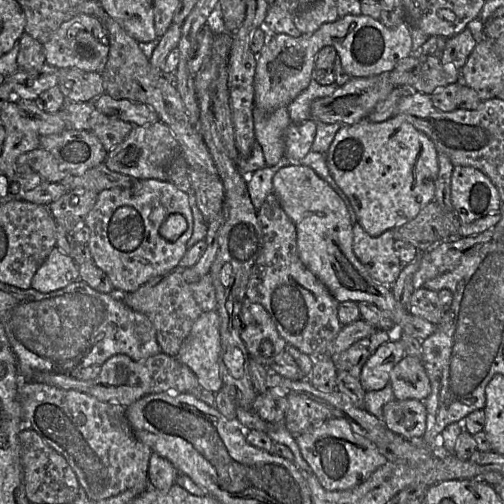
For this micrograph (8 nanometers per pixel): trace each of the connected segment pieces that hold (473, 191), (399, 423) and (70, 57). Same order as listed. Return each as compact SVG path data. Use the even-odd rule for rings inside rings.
M469 166L454 167L451 200L462 225L500 211L502 205L498 189L490 178Z
M394 400L385 405L382 417L386 426L405 438L421 438L426 432L427 410L424 401Z
M78 14L63 22L43 44L45 63L57 69L76 68L101 73L109 55L108 32L100 20L86 14Z

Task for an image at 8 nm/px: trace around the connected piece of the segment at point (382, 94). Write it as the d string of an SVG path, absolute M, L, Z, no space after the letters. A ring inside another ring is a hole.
M390 71L376 76L351 78L346 84L339 86L332 95L311 103L312 120L345 125L356 124L367 118L376 105L384 100L395 87L390 82Z

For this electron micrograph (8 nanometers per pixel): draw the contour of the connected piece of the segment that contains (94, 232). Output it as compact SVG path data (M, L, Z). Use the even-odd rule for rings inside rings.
M136 180L128 188L111 188L98 193L84 220L89 230L87 247L93 263L108 277L117 294L134 292L155 277L179 268L193 233L193 214L187 193L168 181ZM172 214L185 217L188 228L175 242L161 237L162 223Z

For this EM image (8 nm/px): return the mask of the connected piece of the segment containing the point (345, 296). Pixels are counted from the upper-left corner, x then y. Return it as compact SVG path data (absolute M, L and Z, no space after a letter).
M290 164L273 177L273 192L297 232L297 250L304 266L339 302L367 302L381 309L403 331L420 341L427 339L437 325L416 317L394 298L388 285L373 280L353 251L353 225L347 207L333 188L310 167Z

